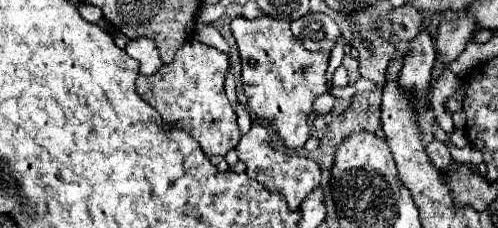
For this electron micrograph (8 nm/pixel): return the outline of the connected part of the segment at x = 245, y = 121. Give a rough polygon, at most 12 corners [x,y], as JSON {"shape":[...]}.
{"shape":[[238,106],[238,126],[242,134],[252,128],[252,118],[242,106]]}

